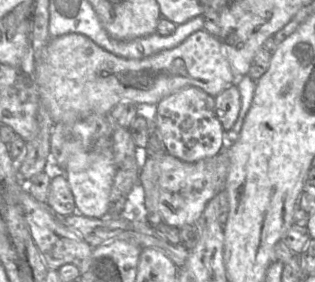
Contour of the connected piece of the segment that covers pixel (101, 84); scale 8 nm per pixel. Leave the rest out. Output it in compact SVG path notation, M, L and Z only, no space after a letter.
M205 29L192 33L174 48L142 59L119 57L83 34L64 34L49 40L41 53L41 58L35 62L32 75L40 101L49 111L54 123L75 122L90 114L107 114L120 102L156 105L165 97L189 86L198 87L215 97L236 83L236 76L223 51L221 41Z

